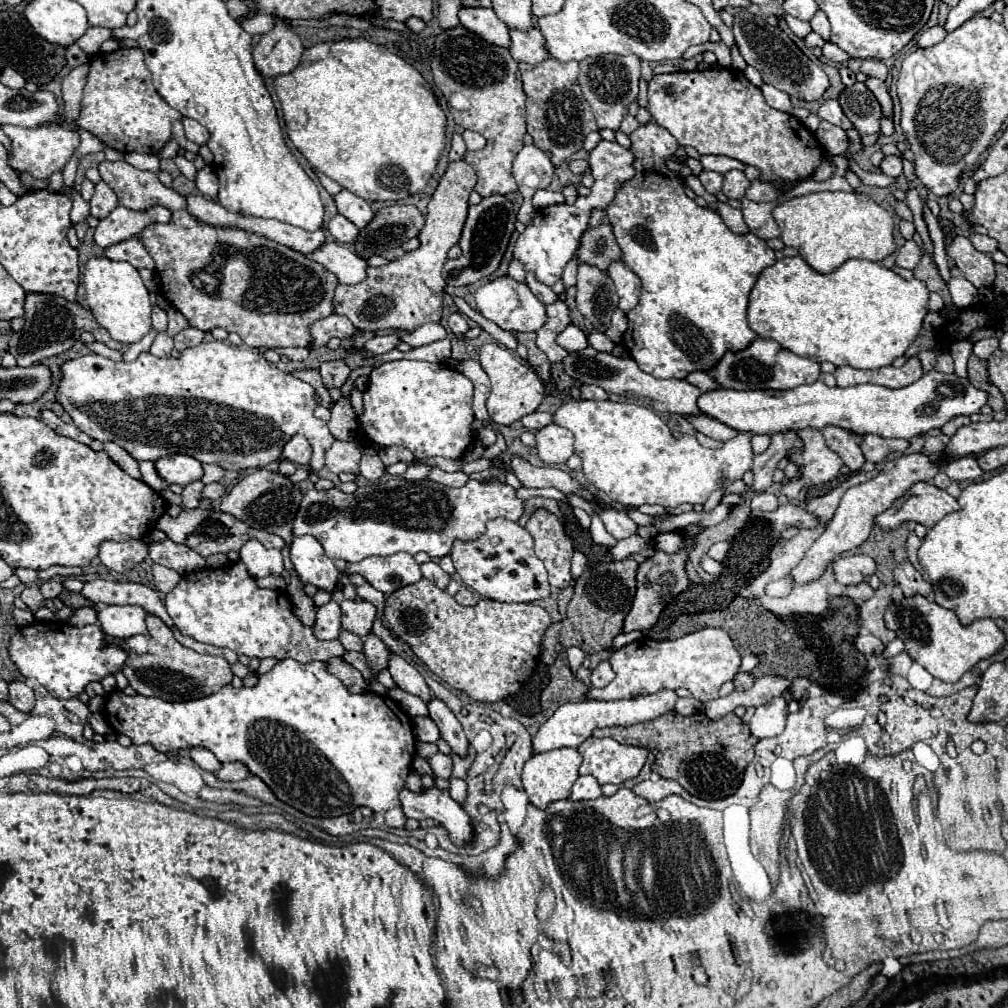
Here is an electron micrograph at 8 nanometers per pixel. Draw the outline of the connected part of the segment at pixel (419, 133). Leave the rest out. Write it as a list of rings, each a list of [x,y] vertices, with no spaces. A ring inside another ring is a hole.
[[[363,38],[319,42],[303,52],[301,62],[293,72],[275,78],[275,92],[293,146],[315,170],[327,174],[341,184],[341,188],[363,200],[403,200],[419,194],[435,174],[437,160],[445,150],[445,112],[425,78],[385,46]]]

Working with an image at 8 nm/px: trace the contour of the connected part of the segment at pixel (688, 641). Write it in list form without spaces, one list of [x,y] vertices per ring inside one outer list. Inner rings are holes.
[[[703,628],[691,634],[685,634],[677,640],[637,640],[619,650],[610,650],[609,663],[617,676],[605,688],[591,688],[589,698],[593,700],[621,700],[635,698],[663,688],[687,688],[693,698],[709,702],[717,698],[717,692],[723,682],[733,680],[739,672],[741,656],[735,650],[727,632],[719,628]]]

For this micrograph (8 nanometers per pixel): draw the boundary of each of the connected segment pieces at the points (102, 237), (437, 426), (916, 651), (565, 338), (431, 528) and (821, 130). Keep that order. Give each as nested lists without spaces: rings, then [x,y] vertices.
[[[117,206],[107,218],[99,222],[99,226],[95,228],[93,240],[97,246],[107,248],[133,238],[153,222],[169,222],[169,218],[171,218],[171,212],[163,206],[149,208],[147,212],[131,212],[129,208]]]
[[[395,360],[385,362],[369,374],[369,386],[365,390],[365,414],[359,416],[359,438],[375,442],[379,448],[387,446],[405,446],[417,458],[427,456],[443,456],[451,460],[463,458],[463,452],[469,448],[471,436],[471,410],[473,400],[473,384],[451,366],[445,364],[431,364],[431,362],[417,362],[417,360]]]
[[[923,596],[905,598],[901,604],[891,602],[885,612],[885,624],[895,630],[895,634],[905,642],[907,654],[917,664],[921,664],[931,676],[943,682],[957,682],[979,660],[997,654],[1005,644],[1005,634],[993,620],[985,618],[963,626],[955,612],[945,610]]]
[[[569,324],[569,326],[557,336],[557,344],[559,344],[561,348],[565,348],[567,352],[577,352],[577,350],[583,350],[583,348],[589,346],[585,332],[581,332],[581,330],[579,330],[577,326],[573,326],[573,324]]]
[[[393,476],[385,482],[369,484],[357,488],[353,494],[343,494],[339,488],[331,490],[309,490],[305,492],[299,510],[293,522],[293,536],[309,534],[317,538],[329,558],[341,558],[345,562],[361,562],[367,556],[391,556],[397,552],[417,554],[427,552],[431,558],[443,558],[451,552],[455,540],[477,540],[485,532],[485,522],[493,518],[507,518],[517,522],[523,516],[525,504],[517,498],[517,490],[509,484],[501,482],[499,478],[491,478],[487,482],[479,482],[469,478],[469,482],[461,488],[449,488],[431,480],[417,480],[409,482],[403,476]]]
[[[821,122],[819,128],[815,130],[815,136],[819,144],[829,152],[829,154],[845,154],[847,152],[847,134],[839,126],[833,126],[829,122]]]

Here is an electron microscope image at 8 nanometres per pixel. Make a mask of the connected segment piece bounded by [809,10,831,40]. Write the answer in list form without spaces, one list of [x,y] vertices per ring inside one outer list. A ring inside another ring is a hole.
[[[821,10],[813,16],[813,20],[811,20],[809,24],[811,24],[811,28],[813,28],[813,30],[823,38],[823,40],[829,40],[831,28],[829,28],[829,24],[827,24],[827,16],[823,16]]]

